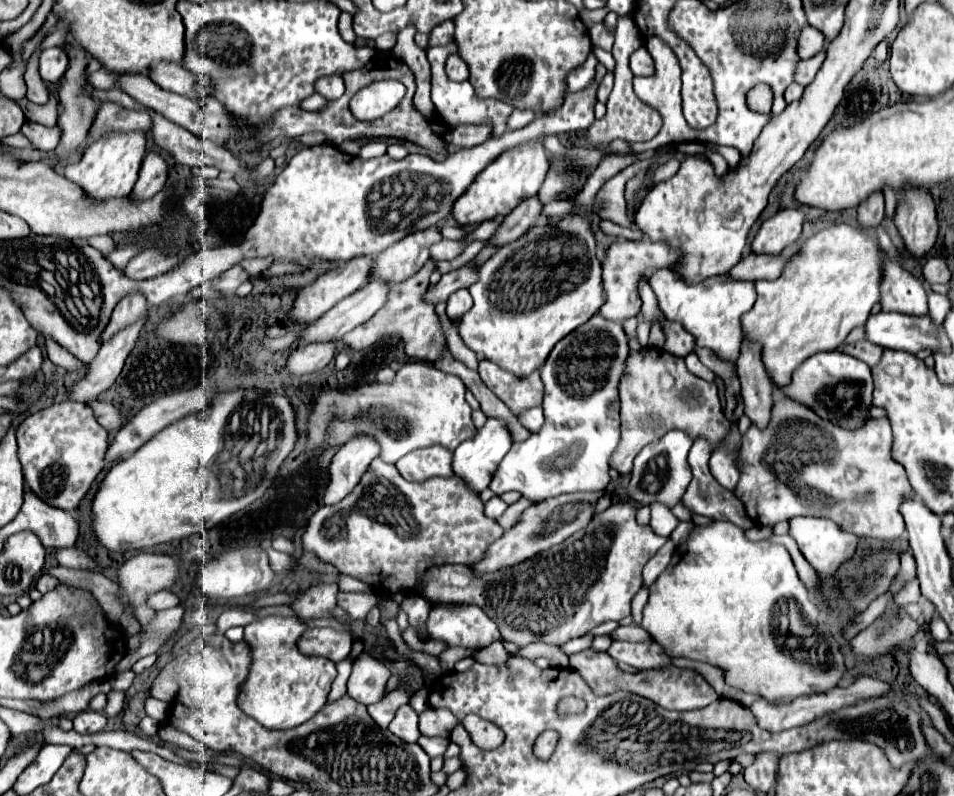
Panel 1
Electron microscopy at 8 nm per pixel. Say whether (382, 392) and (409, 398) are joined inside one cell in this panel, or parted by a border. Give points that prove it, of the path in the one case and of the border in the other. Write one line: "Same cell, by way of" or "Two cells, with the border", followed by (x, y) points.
Same cell, by way of (396, 394)

